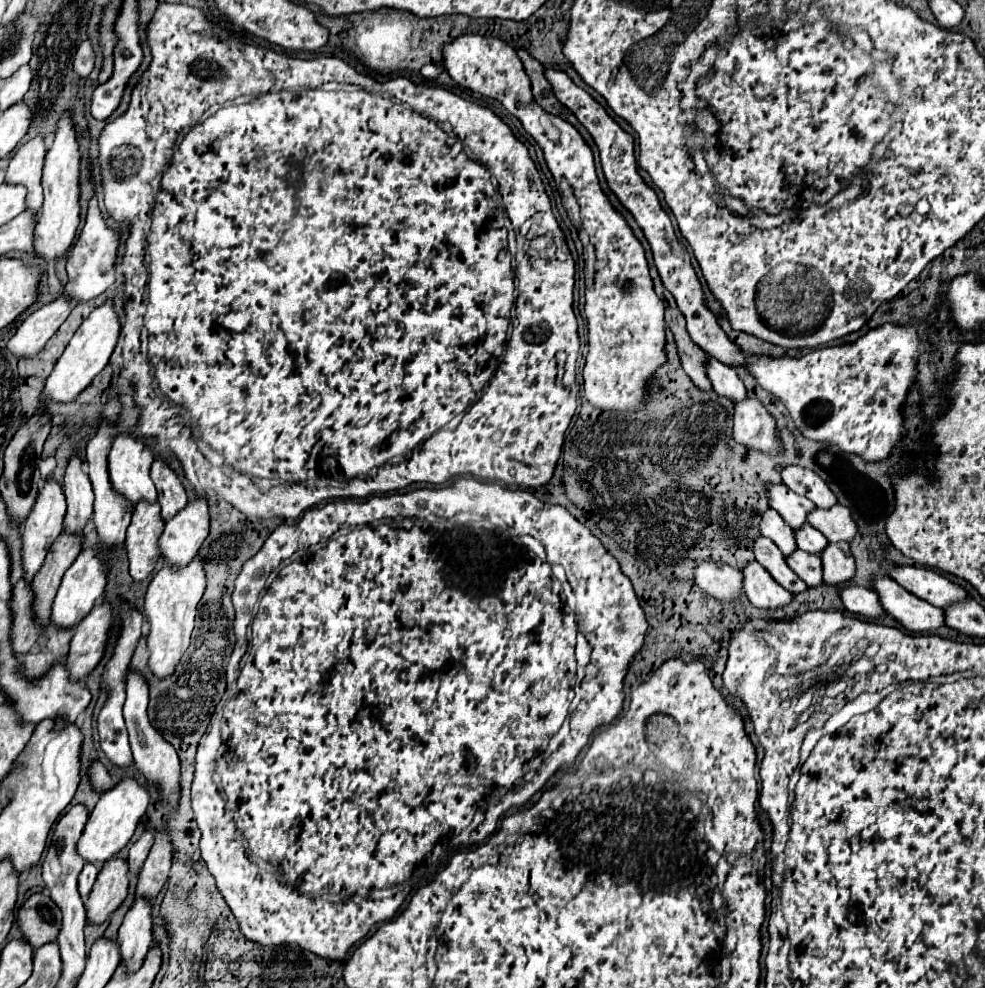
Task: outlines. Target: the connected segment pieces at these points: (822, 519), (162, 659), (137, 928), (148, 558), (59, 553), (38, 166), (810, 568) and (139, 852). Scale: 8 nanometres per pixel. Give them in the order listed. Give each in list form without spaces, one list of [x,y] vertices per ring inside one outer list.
[[[834,505],[832,509],[814,509],[808,515],[808,523],[822,531],[828,541],[854,541],[854,535],[858,533],[858,525],[854,525],[854,517],[850,509],[844,505]]]
[[[194,559],[184,569],[170,569],[168,565],[164,565],[150,581],[144,597],[144,615],[150,623],[146,645],[150,653],[148,667],[154,677],[158,679],[170,677],[170,673],[174,673],[178,661],[186,653],[190,645],[190,635],[194,629],[196,605],[202,599],[204,587],[206,587],[206,577],[204,577],[200,559]]]
[[[136,901],[124,917],[118,931],[118,951],[126,971],[138,971],[152,947],[152,905],[148,901]]]
[[[140,501],[132,513],[132,523],[126,535],[130,575],[134,581],[144,581],[154,571],[160,557],[156,543],[162,529],[164,521],[160,519],[160,505]]]
[[[62,533],[50,547],[50,553],[46,555],[42,569],[36,573],[32,581],[34,617],[38,617],[38,621],[50,621],[50,607],[60,587],[60,581],[66,569],[76,561],[80,549],[82,537],[68,537],[66,533]]]
[[[36,137],[18,149],[18,153],[12,157],[8,171],[6,171],[6,183],[24,185],[28,189],[26,207],[34,213],[42,207],[40,177],[42,177],[44,155],[46,155],[44,141]]]
[[[796,551],[794,555],[786,557],[786,563],[788,563],[788,567],[790,567],[808,587],[824,585],[824,581],[822,581],[822,559],[820,559],[818,555],[810,555],[810,553]]]
[[[142,833],[142,837],[130,847],[130,857],[128,857],[128,865],[130,865],[130,873],[132,875],[138,875],[146,857],[148,857],[148,851],[154,843],[154,833]]]

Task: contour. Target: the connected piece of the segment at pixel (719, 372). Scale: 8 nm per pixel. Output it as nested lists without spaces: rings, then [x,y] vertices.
[[[708,355],[708,379],[712,381],[714,391],[722,397],[730,397],[732,401],[742,401],[748,397],[746,387],[736,375],[736,371],[710,355]]]

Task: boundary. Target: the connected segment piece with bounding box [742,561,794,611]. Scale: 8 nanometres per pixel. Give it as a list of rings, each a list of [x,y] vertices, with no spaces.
[[[756,561],[746,565],[742,573],[744,573],[744,587],[746,587],[748,601],[754,607],[776,611],[778,607],[784,607],[794,599],[794,595],[782,589],[774,581],[774,577],[770,577],[770,573],[766,573],[766,569],[762,569],[762,565],[758,565]]]

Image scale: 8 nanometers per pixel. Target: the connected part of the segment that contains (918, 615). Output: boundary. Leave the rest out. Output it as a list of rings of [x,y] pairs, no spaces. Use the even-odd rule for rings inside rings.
[[[874,577],[872,589],[880,595],[880,603],[886,613],[900,621],[906,629],[914,633],[930,633],[946,627],[944,609],[914,597],[914,593],[902,589],[902,585],[898,585],[894,579]]]

